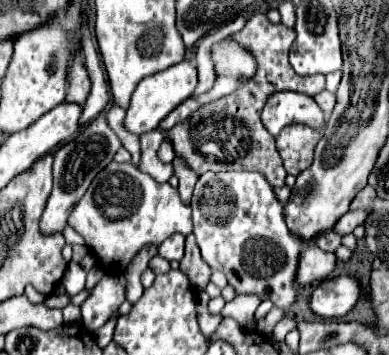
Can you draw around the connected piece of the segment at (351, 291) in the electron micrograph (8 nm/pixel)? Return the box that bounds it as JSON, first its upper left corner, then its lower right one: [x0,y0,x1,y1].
[310,275,360,319]

